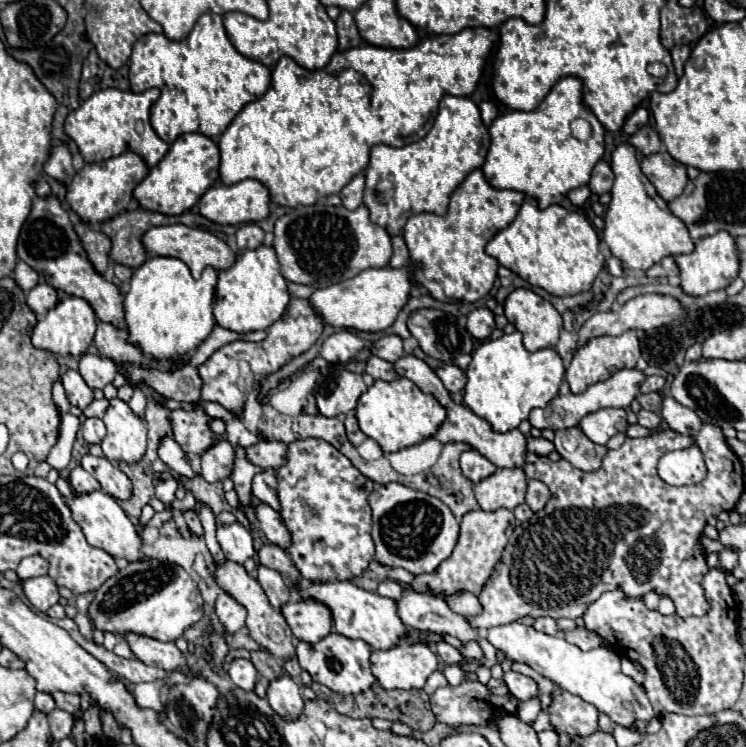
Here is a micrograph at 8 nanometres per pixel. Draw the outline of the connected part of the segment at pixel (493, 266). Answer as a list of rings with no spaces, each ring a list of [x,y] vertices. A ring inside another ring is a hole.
[[[480,169],[472,171],[464,183],[452,193],[448,213],[436,217],[434,213],[412,215],[402,231],[410,261],[418,267],[412,273],[412,285],[424,287],[434,299],[450,303],[474,303],[488,295],[494,285],[498,261],[490,257],[484,247],[486,243],[510,221],[514,221],[524,193],[494,189],[482,175]]]

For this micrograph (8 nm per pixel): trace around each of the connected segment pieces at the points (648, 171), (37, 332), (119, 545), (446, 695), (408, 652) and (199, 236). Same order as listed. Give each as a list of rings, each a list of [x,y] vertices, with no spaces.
[[[654,153],[650,157],[644,157],[640,161],[640,167],[642,167],[642,173],[656,187],[658,195],[668,203],[672,199],[676,199],[688,183],[686,167],[680,163],[666,163],[662,153]]]
[[[66,297],[36,323],[32,331],[32,345],[36,349],[46,349],[56,355],[80,357],[90,347],[94,333],[96,333],[96,315],[92,307],[80,297]]]
[[[94,491],[90,495],[76,495],[72,501],[66,501],[72,509],[74,521],[84,529],[84,535],[92,547],[98,547],[106,553],[110,553],[116,561],[146,561],[146,555],[142,553],[142,537],[138,535],[134,523],[130,517],[120,509],[114,497],[110,497],[104,491]]]
[[[468,679],[462,681],[460,685],[456,685],[456,687],[452,687],[452,685],[440,687],[430,697],[430,705],[432,705],[432,711],[436,715],[436,721],[440,721],[440,723],[444,723],[448,727],[488,725],[488,727],[494,727],[496,729],[498,717],[516,715],[520,703],[522,701],[518,701],[516,697],[510,697],[510,693],[504,695],[504,697],[494,697],[492,691],[484,683],[480,683],[480,681],[468,681]]]
[[[400,643],[388,651],[372,651],[370,665],[372,665],[372,675],[378,679],[378,683],[384,689],[422,689],[428,675],[436,671],[438,657],[424,643],[416,645]]]
[[[166,225],[166,227],[152,227],[144,233],[142,237],[144,247],[150,255],[166,255],[166,257],[178,257],[182,259],[190,271],[192,277],[200,277],[204,267],[214,267],[214,269],[230,269],[230,265],[234,265],[234,257],[236,253],[230,249],[230,245],[226,241],[222,241],[220,237],[212,235],[210,231],[204,229],[194,229],[194,227],[186,227],[186,225]]]

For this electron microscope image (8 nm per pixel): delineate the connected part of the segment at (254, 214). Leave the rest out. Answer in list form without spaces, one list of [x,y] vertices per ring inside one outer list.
[[[246,179],[234,185],[224,185],[224,183],[216,183],[214,187],[210,187],[198,201],[196,211],[220,225],[240,225],[240,223],[258,223],[262,219],[266,219],[270,215],[270,195],[268,189],[256,181],[256,179]]]

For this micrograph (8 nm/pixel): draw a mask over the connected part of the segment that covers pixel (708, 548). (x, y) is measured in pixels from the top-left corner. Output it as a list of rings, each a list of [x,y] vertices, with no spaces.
[[[704,534],[700,536],[699,543],[706,554],[726,550],[726,548],[719,541],[711,540]]]

